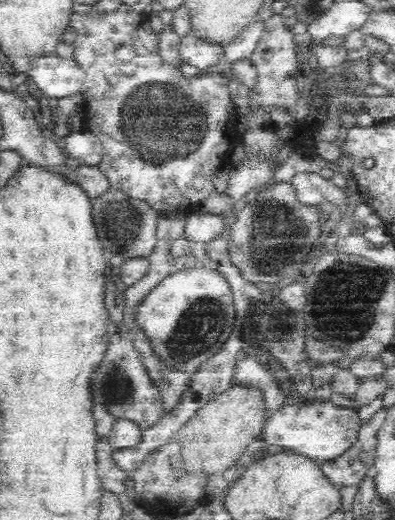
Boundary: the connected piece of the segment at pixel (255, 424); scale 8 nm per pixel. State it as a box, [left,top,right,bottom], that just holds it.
[175,384,266,474]

